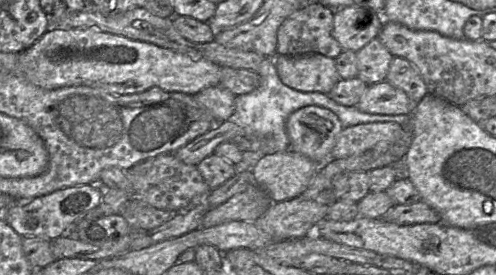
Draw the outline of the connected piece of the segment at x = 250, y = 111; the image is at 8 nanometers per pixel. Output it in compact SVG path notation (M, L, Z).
M265 57L256 71L261 77L260 85L250 93L237 95L235 99L235 112L231 119L243 130L244 137L254 138L260 143L257 151L243 152L242 160L236 164L236 171L253 170L262 157L276 152L290 149L290 140L286 131L286 121L291 113L309 105L321 106L331 110L342 123L343 128L372 123L396 122L407 125L410 115L381 115L360 111L356 106L343 106L332 100L327 94L320 92L302 92L285 85L277 72L274 57Z

